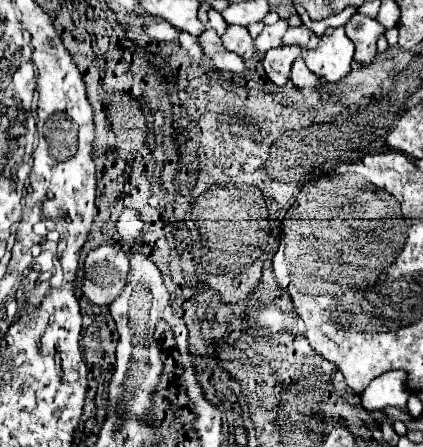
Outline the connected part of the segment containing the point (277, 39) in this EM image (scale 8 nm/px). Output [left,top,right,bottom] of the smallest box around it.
[253,18,289,54]

